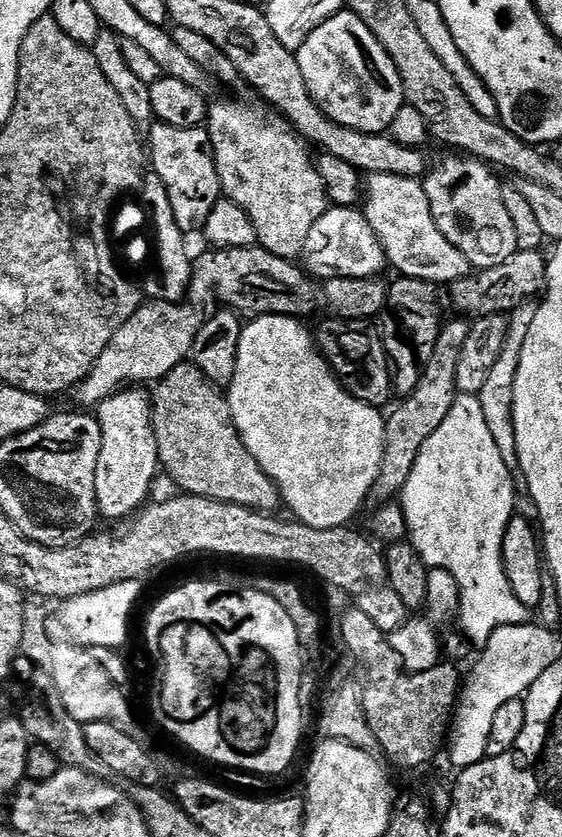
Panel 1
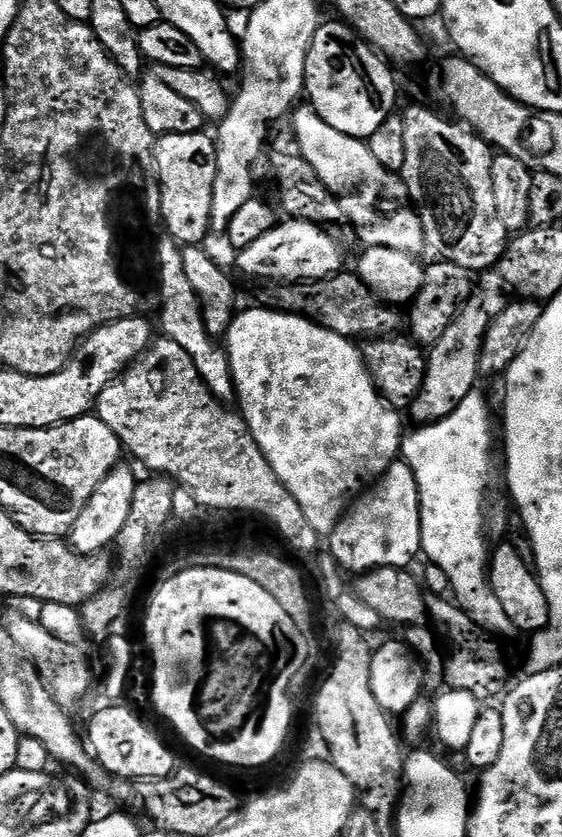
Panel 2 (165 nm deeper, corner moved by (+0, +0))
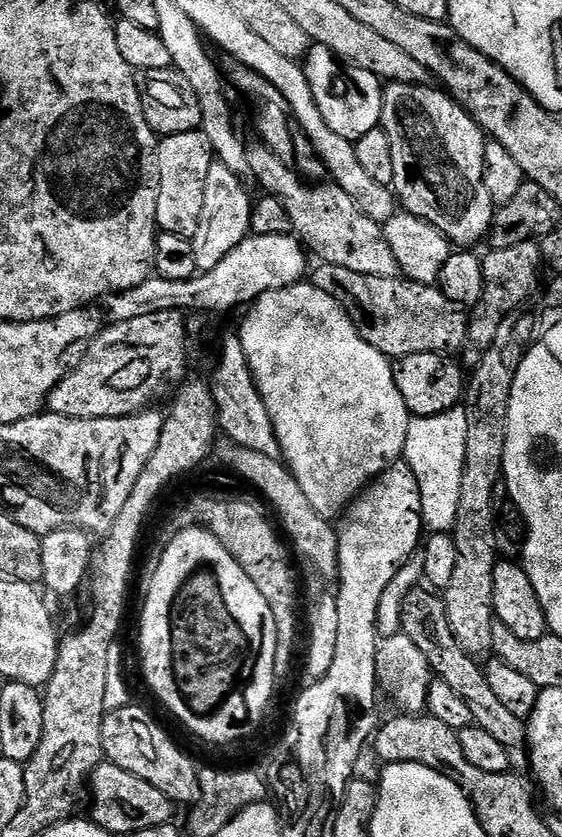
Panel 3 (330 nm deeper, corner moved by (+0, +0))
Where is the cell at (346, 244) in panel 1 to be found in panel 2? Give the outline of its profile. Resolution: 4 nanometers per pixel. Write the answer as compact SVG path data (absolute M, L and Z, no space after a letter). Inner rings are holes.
M291 218L277 223L270 234L262 234L258 242L250 242L250 246L239 249L235 267L244 276L252 280L268 280L264 282L283 282L299 284L302 280L321 280L333 276L345 267L344 252L340 244L331 236L327 227L311 224L308 220Z

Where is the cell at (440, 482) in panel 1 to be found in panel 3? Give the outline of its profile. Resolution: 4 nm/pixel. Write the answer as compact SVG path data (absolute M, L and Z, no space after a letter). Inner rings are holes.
M457 406L442 414L417 416L409 419L403 463L414 470L418 478L418 490L422 510L420 518L429 533L451 533L458 514L458 494L462 486L462 470L466 462L466 430L468 414L463 407Z

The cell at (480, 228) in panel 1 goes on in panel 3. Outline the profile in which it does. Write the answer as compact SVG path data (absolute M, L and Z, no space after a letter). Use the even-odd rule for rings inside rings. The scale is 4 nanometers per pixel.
M388 84L385 87L380 127L384 129L386 138L390 138L390 151L394 154L394 182L391 187L394 189L403 211L414 214L426 222L430 222L430 226L437 228L453 245L476 246L472 244L478 243L480 239L483 241L489 235L494 213L494 205L489 192L486 190L486 182L484 181L484 146L486 137L484 131L476 125L475 118L459 102L452 99L447 91L441 90L439 87L436 87L437 89L432 87L436 86L425 86L423 84Z

